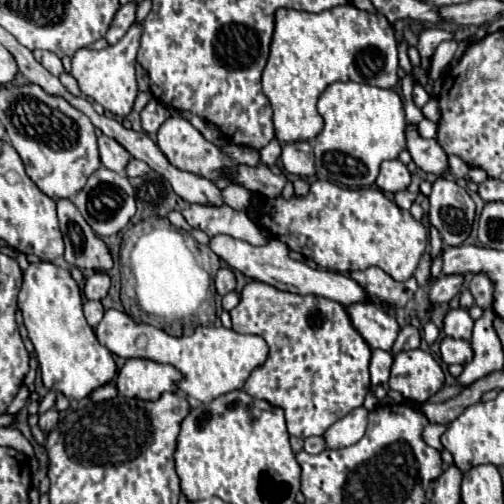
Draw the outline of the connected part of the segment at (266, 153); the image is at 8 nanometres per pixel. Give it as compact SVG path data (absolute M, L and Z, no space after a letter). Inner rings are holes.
M273 139L270 143L268 143L268 145L266 145L266 147L259 151L260 161L268 166L273 166L280 157L281 152L281 144L277 139Z

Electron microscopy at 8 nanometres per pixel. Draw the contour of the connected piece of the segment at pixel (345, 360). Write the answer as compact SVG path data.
M250 281L240 291L240 303L230 311L232 329L236 333L252 333L260 335L268 345L268 359L264 365L254 369L242 387L248 395L256 399L264 399L272 405L278 405L286 413L288 433L300 439L310 435L324 435L324 431L336 423L340 417L358 409L364 403L364 397L370 387L370 345L362 339L362 335L354 329L348 311L344 305L330 301L318 295L294 295L288 291L280 291L262 281Z

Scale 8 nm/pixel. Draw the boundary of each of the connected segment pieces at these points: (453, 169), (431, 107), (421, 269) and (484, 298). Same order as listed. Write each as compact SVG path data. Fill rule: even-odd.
M448 155L448 165L450 165L450 173L454 177L466 177L470 171L470 167L458 155Z
M431 98L429 102L422 108L422 113L424 117L434 122L438 122L441 117L438 100Z
M424 253L424 255L420 257L420 263L418 263L418 267L416 267L414 277L416 277L416 281L418 281L420 285L424 285L424 283L430 281L430 255L428 255L428 253Z
M476 273L468 285L470 293L474 295L474 301L482 309L490 309L494 303L494 285L486 273Z

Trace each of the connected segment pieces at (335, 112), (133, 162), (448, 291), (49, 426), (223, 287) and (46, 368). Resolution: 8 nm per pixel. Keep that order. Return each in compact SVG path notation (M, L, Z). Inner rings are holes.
M354 81L332 83L318 99L318 113L324 119L324 129L312 139L316 177L324 181L334 181L342 187L370 187L378 177L378 167L386 159L396 159L406 147L406 117L402 99L392 89L380 89L372 85L360 85Z
M130 159L128 167L126 167L126 175L128 177L142 177L150 171L150 167L144 163L144 161L138 161L138 159Z
M444 275L444 277L438 277L438 279L432 283L430 301L432 301L434 305L448 303L454 295L460 293L462 283L464 283L464 275Z
M50 409L46 411L44 415L40 415L40 429L42 431L52 431L58 423L58 411L56 409Z
M220 269L214 277L214 285L216 285L216 293L218 295L226 295L230 291L234 291L236 287L236 279L234 279L234 273L228 271L228 269Z
M48 261L30 263L24 271L18 309L24 319L28 337L40 361L42 381L48 389L64 393L68 399L84 399L96 387L116 377L112 353L102 347L82 313L82 293L68 269Z

